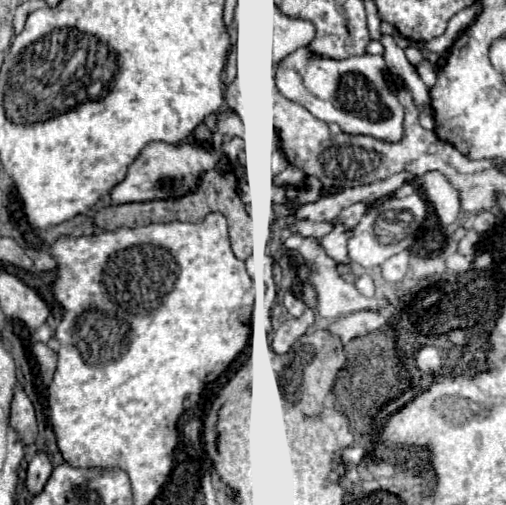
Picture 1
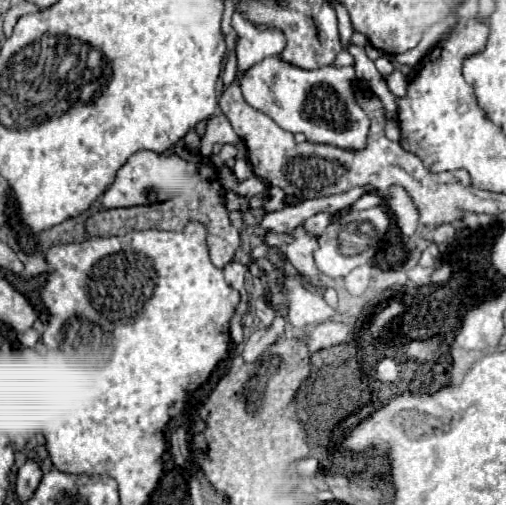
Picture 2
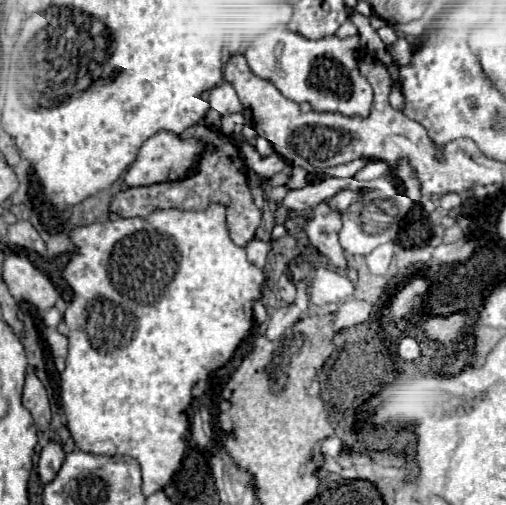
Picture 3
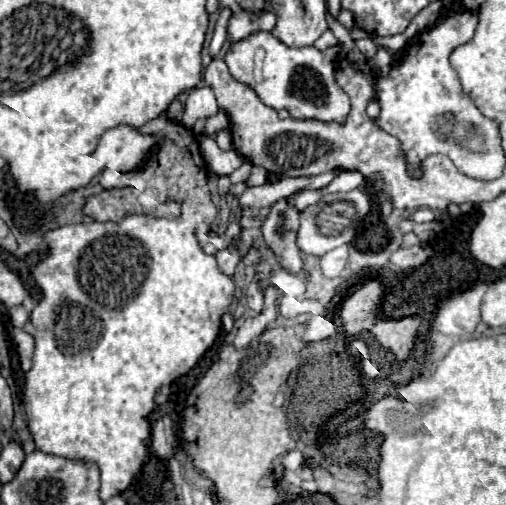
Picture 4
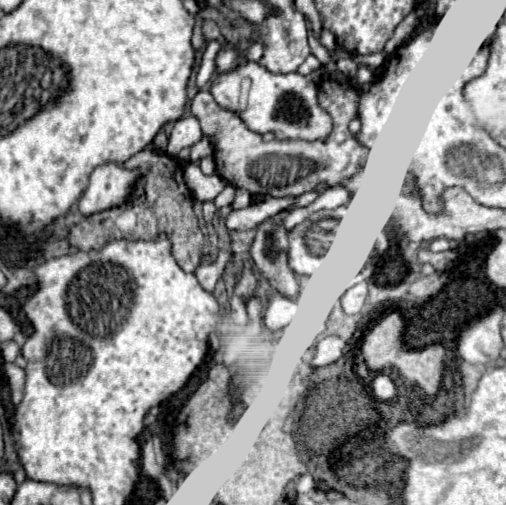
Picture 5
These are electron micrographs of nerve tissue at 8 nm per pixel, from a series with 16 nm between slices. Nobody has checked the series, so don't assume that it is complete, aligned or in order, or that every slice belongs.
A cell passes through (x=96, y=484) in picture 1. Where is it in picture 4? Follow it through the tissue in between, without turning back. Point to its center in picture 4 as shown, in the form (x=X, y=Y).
(x=48, y=487)

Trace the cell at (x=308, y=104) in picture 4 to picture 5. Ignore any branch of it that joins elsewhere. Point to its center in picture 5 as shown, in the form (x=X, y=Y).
(x=284, y=103)

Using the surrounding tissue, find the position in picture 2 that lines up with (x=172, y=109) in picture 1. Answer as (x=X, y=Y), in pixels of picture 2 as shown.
(x=165, y=116)

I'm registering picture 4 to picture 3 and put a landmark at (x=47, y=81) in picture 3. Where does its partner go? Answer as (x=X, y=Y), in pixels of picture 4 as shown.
(x=10, y=67)

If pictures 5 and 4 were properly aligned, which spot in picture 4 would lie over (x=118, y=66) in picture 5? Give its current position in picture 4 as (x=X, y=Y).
(x=135, y=29)

